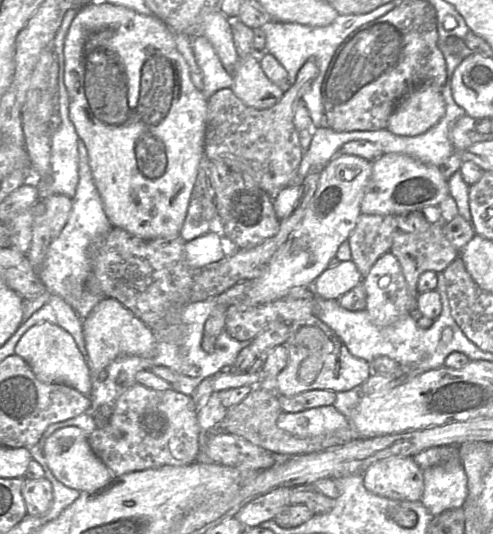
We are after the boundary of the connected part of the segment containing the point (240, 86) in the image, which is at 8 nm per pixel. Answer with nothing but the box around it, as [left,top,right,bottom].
[230,55,284,109]

